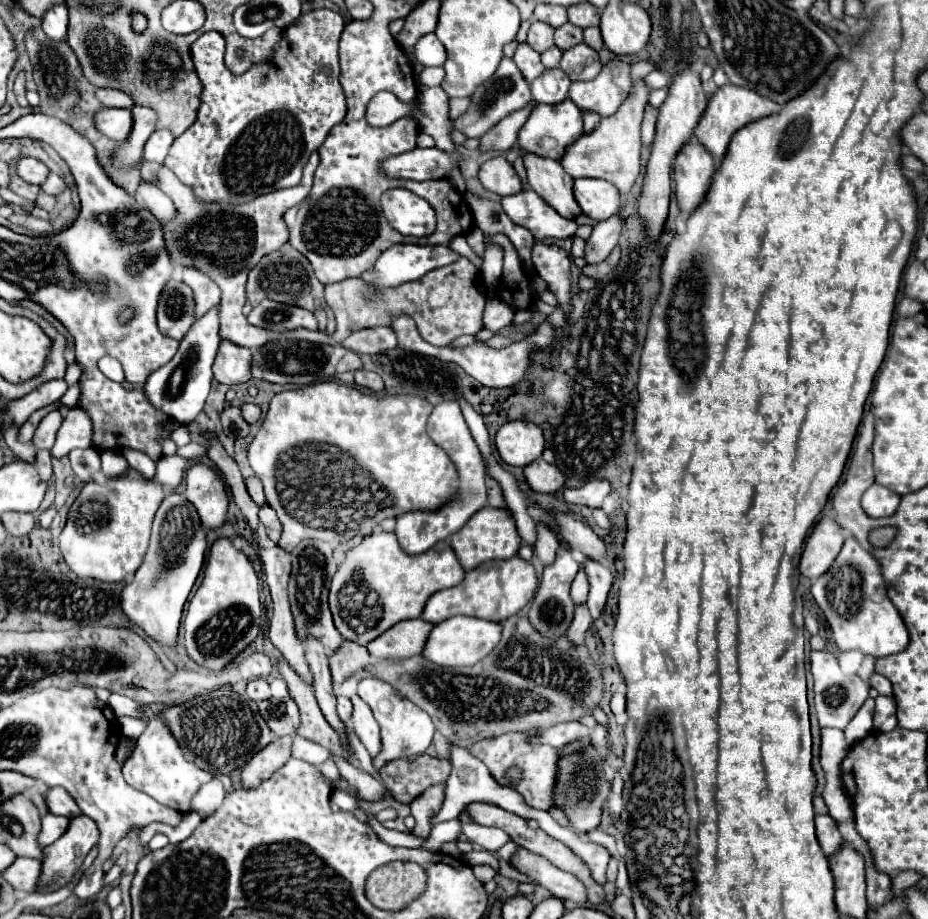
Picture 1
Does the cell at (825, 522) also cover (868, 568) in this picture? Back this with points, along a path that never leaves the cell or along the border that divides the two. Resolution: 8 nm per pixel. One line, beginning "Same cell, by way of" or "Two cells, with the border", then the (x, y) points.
Two cells, with the border (811, 582), (824, 575), (832, 567), (844, 546), (846, 535)

